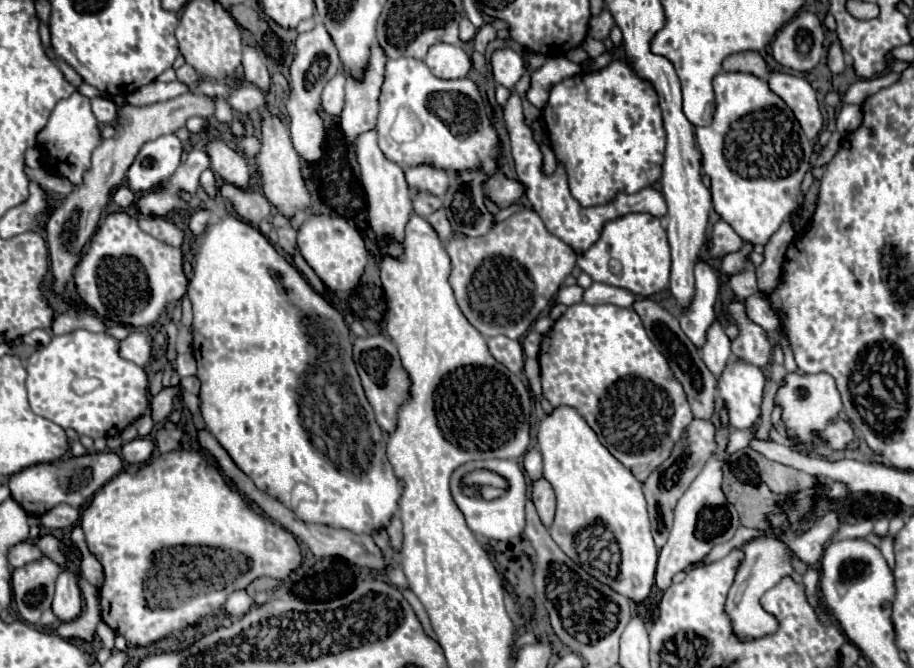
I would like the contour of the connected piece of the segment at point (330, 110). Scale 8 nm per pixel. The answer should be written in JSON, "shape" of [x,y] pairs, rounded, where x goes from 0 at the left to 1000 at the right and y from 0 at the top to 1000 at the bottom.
{"shape":[[[370,108],[357,126],[357,135],[352,138],[352,165],[359,174],[372,174],[376,162],[376,126],[379,126],[379,114],[374,108]]]}

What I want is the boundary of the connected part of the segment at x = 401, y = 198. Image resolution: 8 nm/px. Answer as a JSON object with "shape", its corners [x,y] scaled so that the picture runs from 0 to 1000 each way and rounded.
{"shape":[[[409,195],[392,204],[389,231],[392,231],[394,257],[396,257],[396,278],[398,278],[398,287],[400,287],[400,296],[403,296],[403,332],[405,332],[405,341],[409,344],[409,350],[411,350],[416,386],[420,386],[420,383],[438,386],[442,380],[442,368],[440,368],[442,341],[444,341],[449,323],[453,320],[449,287],[444,284],[442,254],[433,243],[422,240],[418,225],[414,222]]]}

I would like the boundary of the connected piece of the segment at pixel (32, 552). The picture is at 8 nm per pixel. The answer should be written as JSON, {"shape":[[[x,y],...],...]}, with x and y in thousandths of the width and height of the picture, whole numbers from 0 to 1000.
{"shape":[[[26,810],[18,814],[18,817],[11,823],[11,832],[9,832],[9,835],[11,835],[11,844],[13,844],[15,850],[20,850],[20,847],[33,844],[33,841],[37,841],[37,838],[44,838],[46,829],[44,829],[44,820],[42,820],[39,814]]]}

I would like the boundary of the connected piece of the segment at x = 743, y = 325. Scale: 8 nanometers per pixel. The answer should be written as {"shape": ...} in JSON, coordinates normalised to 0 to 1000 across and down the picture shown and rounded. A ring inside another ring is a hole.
{"shape":[[[801,452],[799,455],[799,470],[810,488],[807,506],[801,512],[801,527],[803,533],[825,545],[825,548],[838,548],[845,539],[845,515],[838,506],[838,497],[818,479],[814,452]]]}

